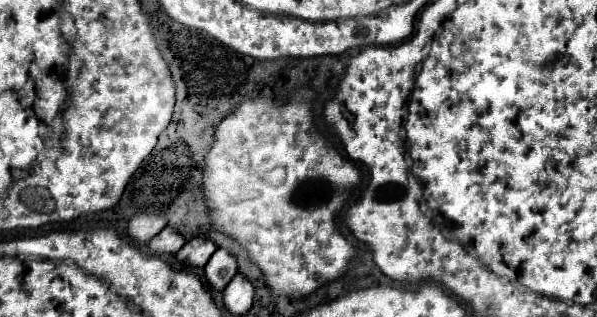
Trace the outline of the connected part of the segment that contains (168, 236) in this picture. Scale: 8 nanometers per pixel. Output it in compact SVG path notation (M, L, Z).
M167 225L159 235L155 235L149 241L149 249L153 253L177 253L183 247L183 243L185 243L183 235Z

